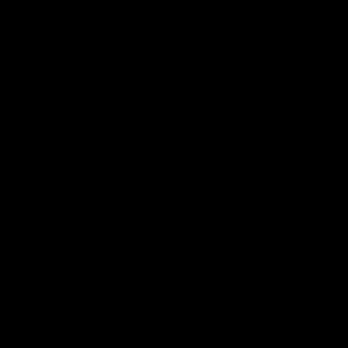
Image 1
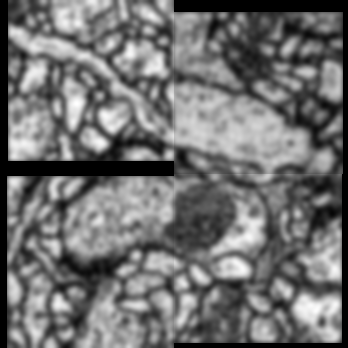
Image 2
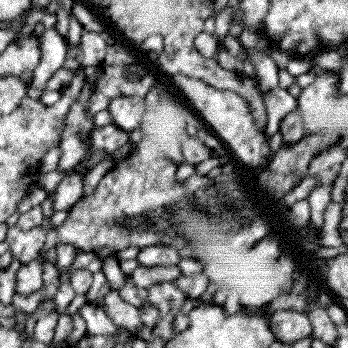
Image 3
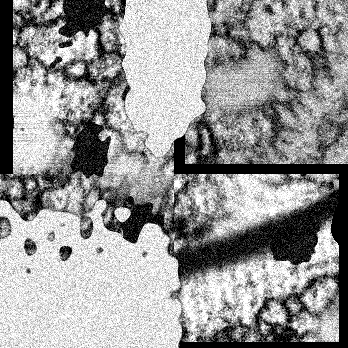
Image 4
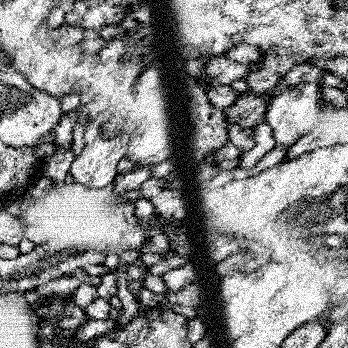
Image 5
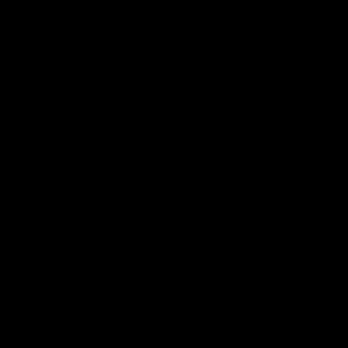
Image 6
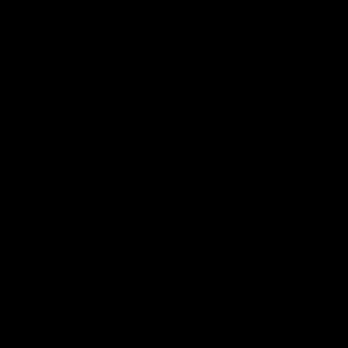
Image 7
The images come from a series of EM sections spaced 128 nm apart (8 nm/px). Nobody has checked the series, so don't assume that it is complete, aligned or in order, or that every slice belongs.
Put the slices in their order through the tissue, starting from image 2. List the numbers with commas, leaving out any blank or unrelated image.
2, 3, 5, 4

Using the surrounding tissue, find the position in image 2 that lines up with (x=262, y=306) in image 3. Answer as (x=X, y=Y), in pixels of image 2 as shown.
(x=246, y=310)

